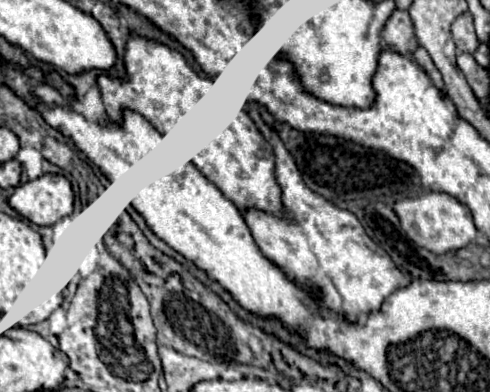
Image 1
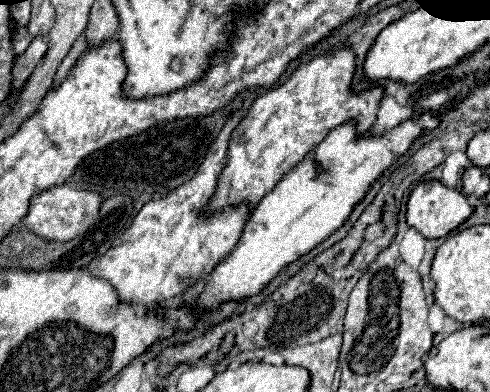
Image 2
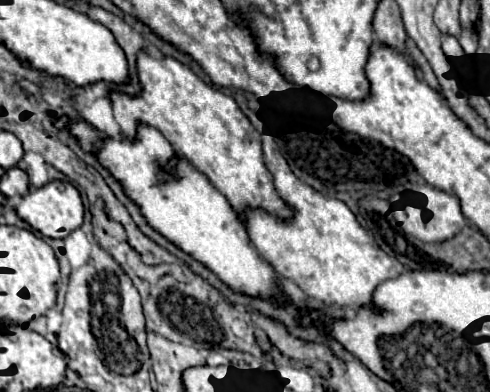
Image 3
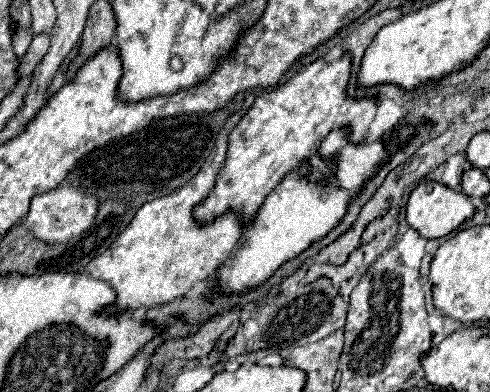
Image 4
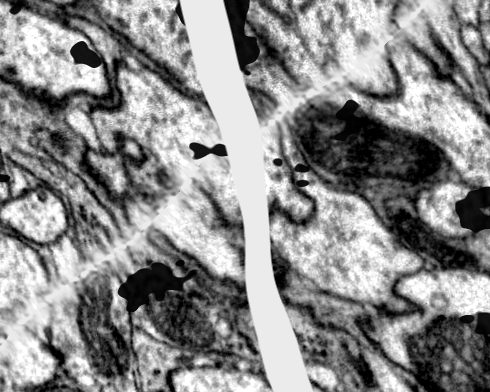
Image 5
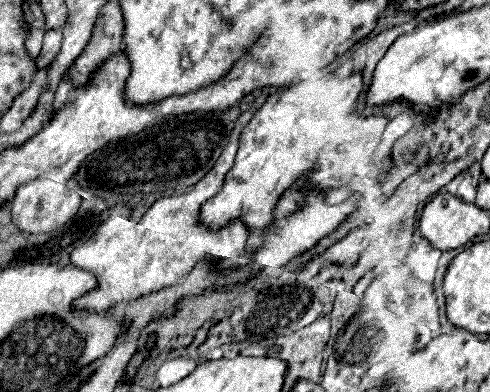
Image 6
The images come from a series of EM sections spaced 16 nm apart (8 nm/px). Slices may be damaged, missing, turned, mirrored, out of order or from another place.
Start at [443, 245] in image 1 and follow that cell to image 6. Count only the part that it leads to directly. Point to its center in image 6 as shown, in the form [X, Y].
[38, 207]

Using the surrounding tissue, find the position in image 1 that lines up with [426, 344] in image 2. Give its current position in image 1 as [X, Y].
[65, 346]

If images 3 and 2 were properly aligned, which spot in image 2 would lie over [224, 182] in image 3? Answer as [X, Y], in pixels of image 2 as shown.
[265, 182]

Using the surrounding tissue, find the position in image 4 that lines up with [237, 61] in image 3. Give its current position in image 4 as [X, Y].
[252, 61]

